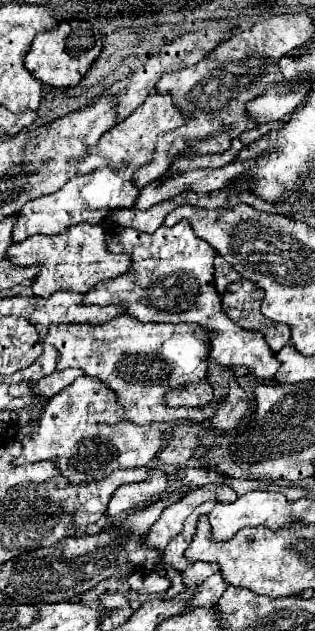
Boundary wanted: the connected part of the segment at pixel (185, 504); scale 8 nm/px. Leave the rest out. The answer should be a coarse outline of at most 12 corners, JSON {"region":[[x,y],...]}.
{"region":[[221,484],[201,486],[167,506],[143,544],[163,548],[183,530],[185,518],[203,502],[233,502]]}

